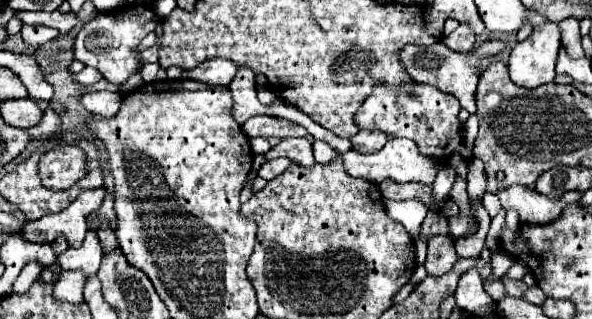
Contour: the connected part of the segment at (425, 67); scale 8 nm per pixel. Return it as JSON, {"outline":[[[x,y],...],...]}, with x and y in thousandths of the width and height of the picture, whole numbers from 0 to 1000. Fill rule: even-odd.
{"outline":[[[738,129],[735,141],[698,141],[698,135],[691,135],[674,160],[674,191],[694,248],[735,266],[745,285],[769,298],[779,317],[782,342],[789,342],[792,354],[802,354],[802,273],[809,254],[806,248],[809,241],[806,197],[813,179],[840,172],[850,154],[853,154],[850,129],[819,129],[806,166],[769,166],[748,129]]]}

